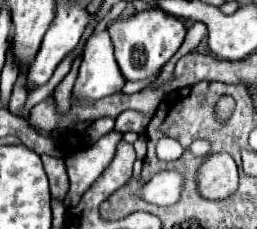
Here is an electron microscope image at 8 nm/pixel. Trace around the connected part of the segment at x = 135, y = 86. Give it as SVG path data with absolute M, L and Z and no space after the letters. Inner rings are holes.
M160 72L157 73L155 76L138 82L126 82L121 92L124 92L124 94L132 94L135 92L139 92L140 90L146 88L149 84L151 84L159 76L159 74Z

